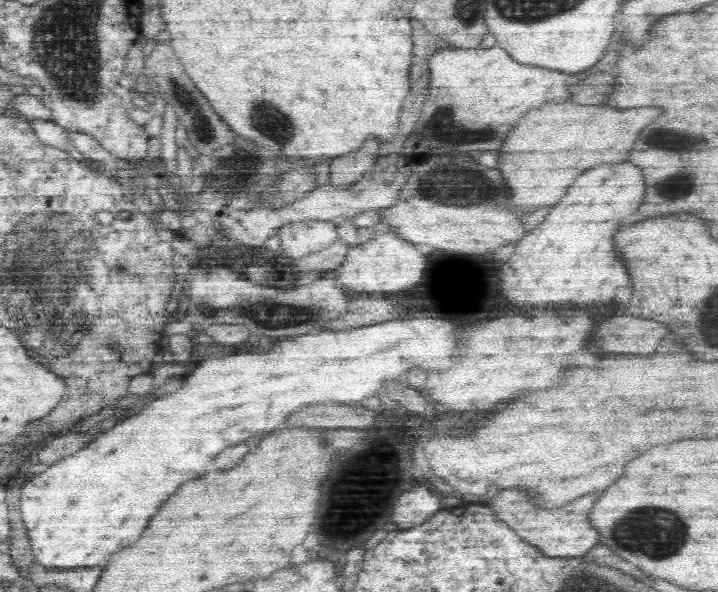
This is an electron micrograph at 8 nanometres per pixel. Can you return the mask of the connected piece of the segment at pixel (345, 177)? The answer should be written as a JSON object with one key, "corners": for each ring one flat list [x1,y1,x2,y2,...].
{"corners":[[370,136,358,148,346,154,335,156,328,167,329,182,336,186,346,186,362,176,362,173,372,170,379,156,380,138]]}

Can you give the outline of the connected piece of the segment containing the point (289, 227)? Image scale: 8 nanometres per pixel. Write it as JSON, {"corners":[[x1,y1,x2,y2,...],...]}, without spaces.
{"corners":[[302,218,285,224,277,232,277,237,282,240,280,248,284,255,293,259,325,249,330,243,339,241,337,222,334,219]]}

